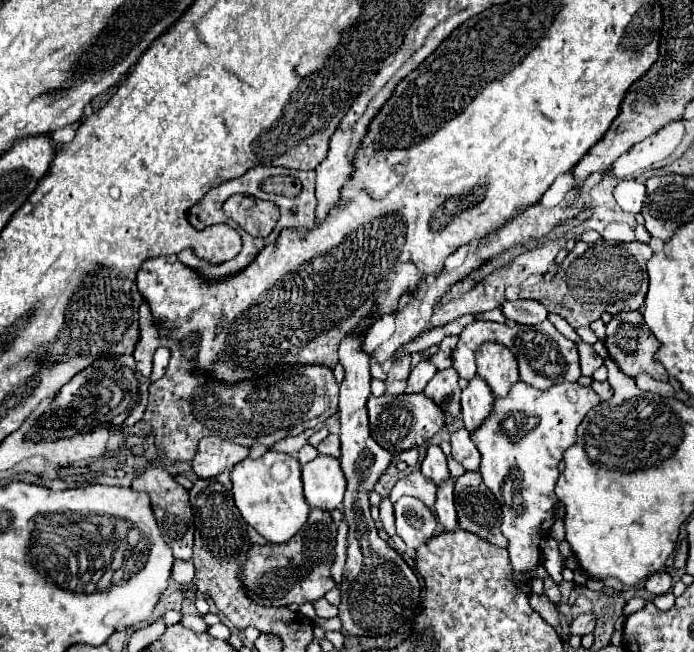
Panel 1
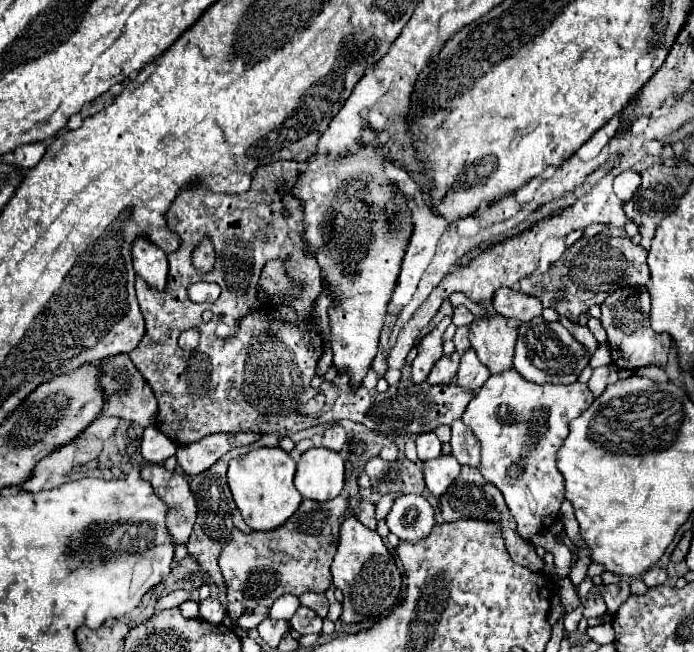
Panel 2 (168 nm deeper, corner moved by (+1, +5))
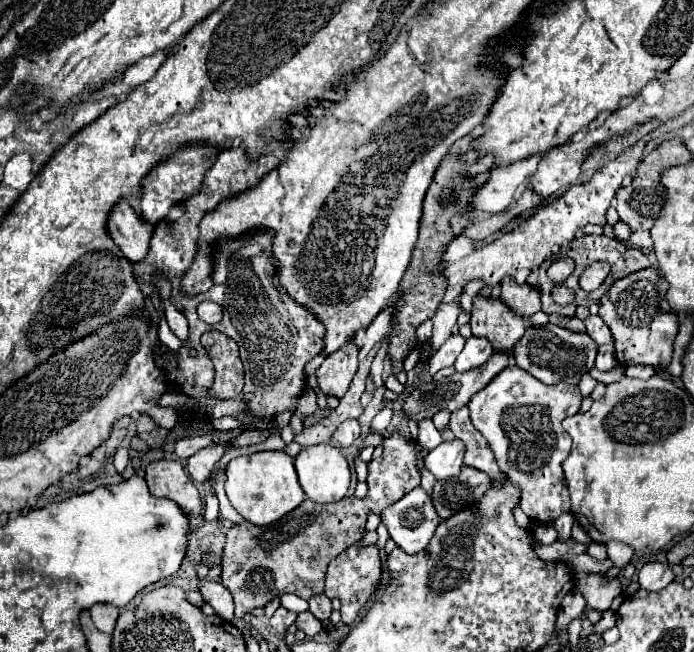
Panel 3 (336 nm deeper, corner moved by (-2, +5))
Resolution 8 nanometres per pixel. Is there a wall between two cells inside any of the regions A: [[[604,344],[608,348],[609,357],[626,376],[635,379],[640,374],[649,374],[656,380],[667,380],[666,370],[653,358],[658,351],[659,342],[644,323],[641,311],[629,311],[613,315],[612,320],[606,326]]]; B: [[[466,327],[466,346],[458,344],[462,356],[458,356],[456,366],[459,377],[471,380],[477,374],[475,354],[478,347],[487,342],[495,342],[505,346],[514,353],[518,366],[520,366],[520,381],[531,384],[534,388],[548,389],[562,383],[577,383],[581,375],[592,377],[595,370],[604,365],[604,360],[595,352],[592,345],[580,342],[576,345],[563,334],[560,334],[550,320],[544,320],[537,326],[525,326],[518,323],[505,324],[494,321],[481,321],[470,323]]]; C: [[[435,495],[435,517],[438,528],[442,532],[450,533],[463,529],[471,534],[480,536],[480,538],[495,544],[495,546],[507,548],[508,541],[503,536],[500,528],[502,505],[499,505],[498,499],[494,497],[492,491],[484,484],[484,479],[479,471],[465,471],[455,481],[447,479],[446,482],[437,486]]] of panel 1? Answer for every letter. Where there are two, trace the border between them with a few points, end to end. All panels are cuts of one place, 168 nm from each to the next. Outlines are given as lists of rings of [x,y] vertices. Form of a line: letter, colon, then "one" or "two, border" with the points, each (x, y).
A: one
B: two, border (577, 345), (576, 349), (581, 374)
C: two, border (454, 481), (452, 493), (458, 525), (461, 528)

